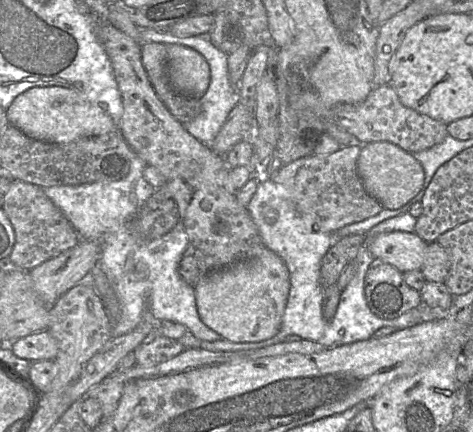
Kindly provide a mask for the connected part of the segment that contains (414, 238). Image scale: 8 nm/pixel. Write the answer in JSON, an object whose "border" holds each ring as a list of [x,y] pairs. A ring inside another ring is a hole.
{"border":[[[394,231],[378,234],[370,240],[366,240],[365,235],[364,245],[367,245],[374,259],[380,259],[392,265],[403,274],[408,271],[421,269],[428,244],[415,233]]]}

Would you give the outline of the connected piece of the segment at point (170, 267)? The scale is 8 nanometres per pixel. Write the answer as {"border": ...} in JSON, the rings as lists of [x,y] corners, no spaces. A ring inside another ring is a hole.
{"border":[[[135,152],[130,161],[129,173],[117,181],[99,181],[82,185],[43,187],[46,196],[68,218],[74,229],[83,240],[96,242],[101,249],[99,266],[111,282],[120,303],[119,318],[111,321],[112,338],[123,336],[133,331],[141,322],[146,308],[146,296],[150,297],[150,312],[155,320],[168,320],[184,325],[201,341],[218,341],[221,336],[206,326],[197,311],[195,288],[188,285],[178,274],[178,263],[187,248],[188,238],[185,230],[168,232],[160,238],[143,241],[130,230],[130,223],[142,205],[159,188],[154,188],[143,178],[143,170],[147,163]]]}

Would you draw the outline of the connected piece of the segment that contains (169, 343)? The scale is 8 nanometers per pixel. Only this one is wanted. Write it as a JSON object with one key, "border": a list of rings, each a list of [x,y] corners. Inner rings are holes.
{"border":[[[158,336],[153,342],[142,343],[134,350],[136,365],[152,367],[176,357],[184,350],[178,340]]]}

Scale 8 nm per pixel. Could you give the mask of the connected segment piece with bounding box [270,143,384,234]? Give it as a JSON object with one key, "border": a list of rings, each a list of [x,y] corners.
{"border":[[[357,143],[329,155],[299,158],[283,166],[270,180],[287,189],[296,209],[315,231],[334,234],[340,228],[362,222],[384,209],[365,191],[359,177],[357,160],[362,146]]]}

